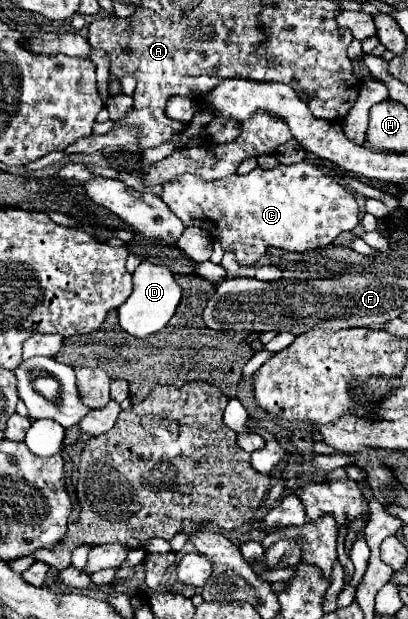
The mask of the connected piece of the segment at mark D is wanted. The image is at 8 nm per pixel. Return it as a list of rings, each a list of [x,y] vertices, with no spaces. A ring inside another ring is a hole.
[[[141,262],[133,272],[133,292],[131,296],[117,308],[119,324],[125,332],[135,338],[147,338],[153,332],[159,332],[175,314],[177,304],[181,300],[181,286],[175,282],[173,272],[167,266]]]

